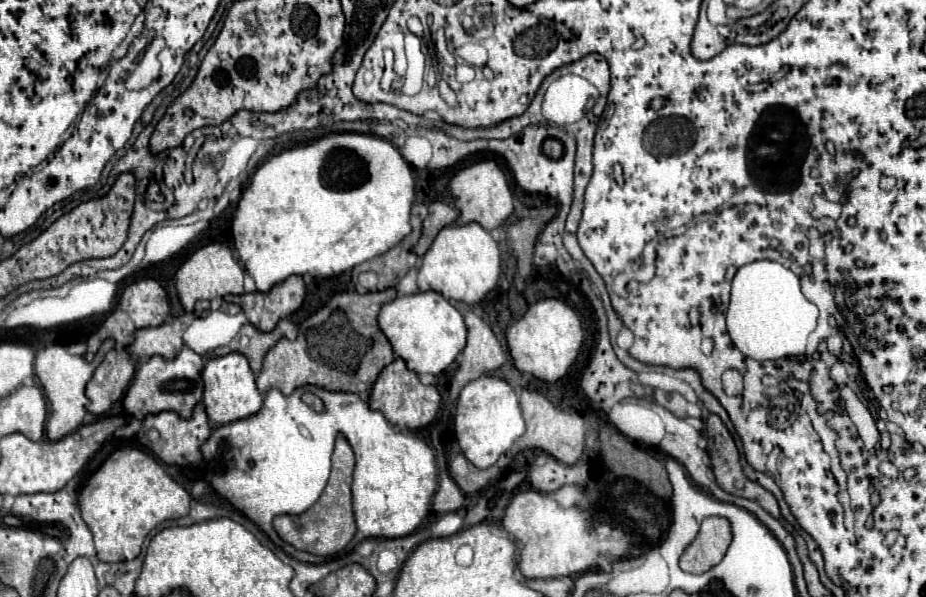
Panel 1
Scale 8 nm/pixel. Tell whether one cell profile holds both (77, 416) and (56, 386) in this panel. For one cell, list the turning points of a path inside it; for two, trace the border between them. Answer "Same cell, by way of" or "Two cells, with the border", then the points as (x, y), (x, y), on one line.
Same cell, by way of (59, 394)

